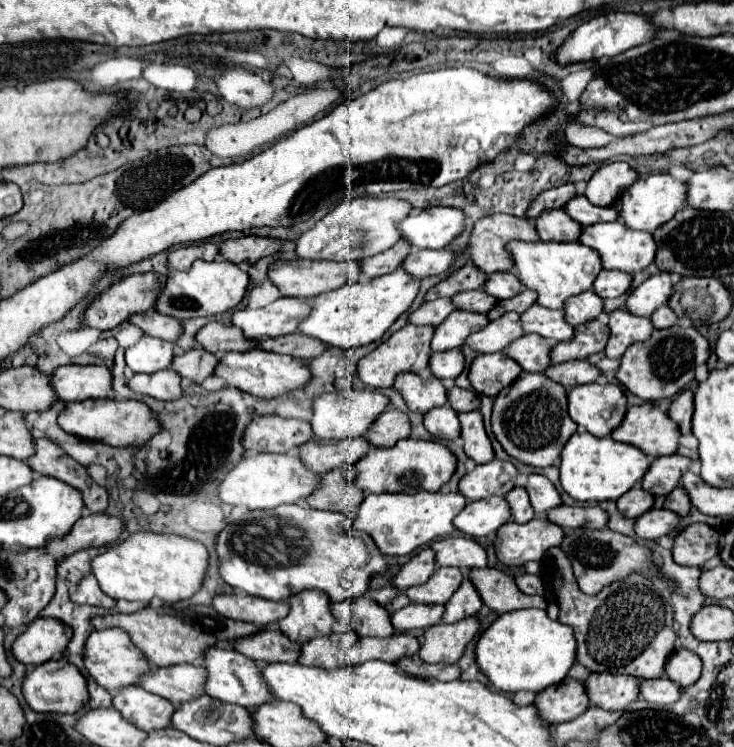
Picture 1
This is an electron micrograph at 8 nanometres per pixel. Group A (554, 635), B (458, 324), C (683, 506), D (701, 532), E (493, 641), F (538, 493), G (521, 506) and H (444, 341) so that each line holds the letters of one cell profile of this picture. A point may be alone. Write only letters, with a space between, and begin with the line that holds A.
A E
B H
C
D
F
G

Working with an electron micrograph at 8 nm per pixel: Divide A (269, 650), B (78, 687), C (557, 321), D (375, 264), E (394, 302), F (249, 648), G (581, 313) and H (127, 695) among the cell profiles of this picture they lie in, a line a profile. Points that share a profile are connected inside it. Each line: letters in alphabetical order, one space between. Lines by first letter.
A F
B
C
D
E
G
H

